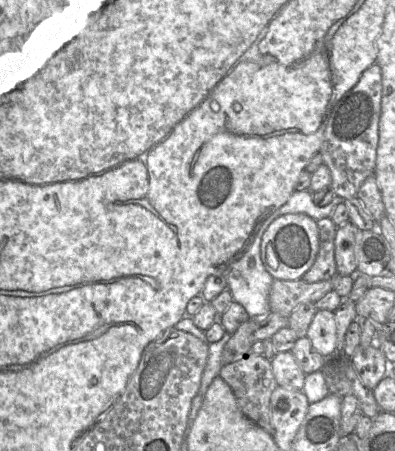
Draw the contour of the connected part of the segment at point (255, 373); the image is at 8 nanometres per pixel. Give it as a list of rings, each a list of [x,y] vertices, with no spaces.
[[[248,354],[238,361],[223,365],[218,376],[230,386],[243,415],[273,435],[270,422],[270,398],[278,385],[272,372],[271,360],[267,360],[263,354]]]

